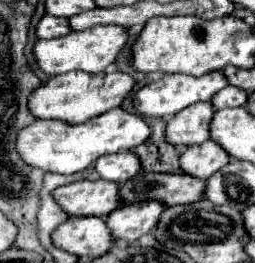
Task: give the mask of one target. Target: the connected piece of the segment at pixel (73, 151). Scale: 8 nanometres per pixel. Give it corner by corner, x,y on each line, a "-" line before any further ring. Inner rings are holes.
112,108
100,116
94,116
82,124
68,126
64,122
44,122
36,120
30,126
18,130
16,152
20,160
32,168
54,174
76,174
92,166
96,158
112,152
126,152
150,136
150,126
136,114
124,112
122,108

